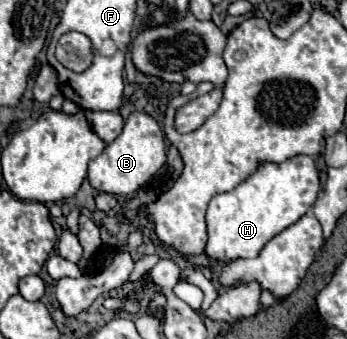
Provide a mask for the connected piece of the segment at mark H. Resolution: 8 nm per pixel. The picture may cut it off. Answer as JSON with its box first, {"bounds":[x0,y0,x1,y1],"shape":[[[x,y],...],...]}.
{"bounds":[206,154,320,262],"shape":[[[298,154],[286,162],[262,162],[234,190],[216,194],[206,212],[208,244],[206,254],[230,262],[236,258],[256,258],[264,244],[284,228],[300,220],[316,202],[320,190],[318,168],[306,154]]]}

